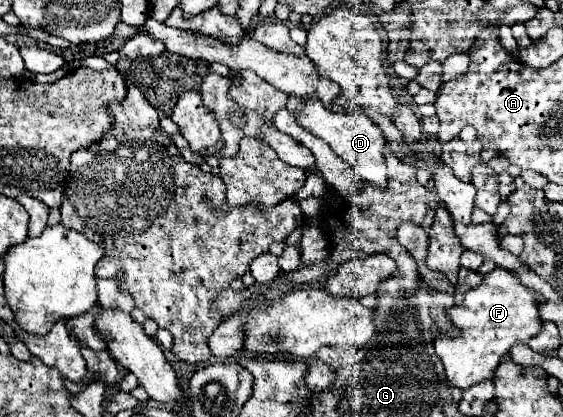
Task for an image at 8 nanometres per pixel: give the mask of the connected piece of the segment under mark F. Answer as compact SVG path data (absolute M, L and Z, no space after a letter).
M494 268L492 272L484 274L482 284L466 292L460 306L448 308L448 316L452 324L462 330L462 338L434 338L436 354L444 364L448 384L464 390L482 380L492 380L494 370L498 368L498 360L506 356L514 344L528 344L528 340L542 330L538 310L538 292L526 288L516 272Z

